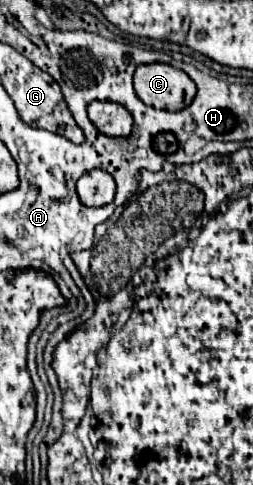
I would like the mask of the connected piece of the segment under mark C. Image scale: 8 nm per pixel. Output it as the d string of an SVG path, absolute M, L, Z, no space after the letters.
M141 64L135 70L135 92L153 108L177 112L195 98L195 82L171 64Z

